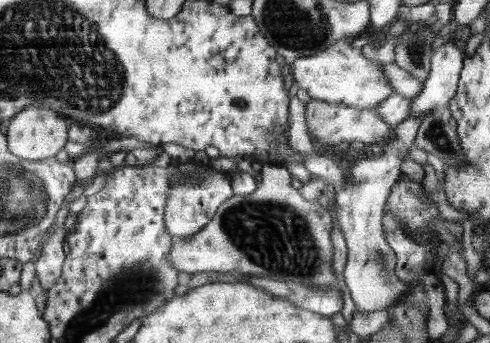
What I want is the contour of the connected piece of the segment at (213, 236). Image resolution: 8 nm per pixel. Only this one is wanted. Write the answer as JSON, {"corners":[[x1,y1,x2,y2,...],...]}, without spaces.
{"corners":[[264,163,261,170,262,183,255,192,248,195,234,194,228,202,220,207,216,214,216,218,213,219,199,234,192,236,191,238,183,238,174,241,173,248,171,249,170,261,176,266,178,271,188,272,193,275,196,272,233,272,237,271,243,276,253,276,262,278,269,278,270,280,282,281,282,282,295,282,301,283,307,287,333,287,337,288,337,276,334,271,334,256,335,247,332,241,332,230,334,229,334,218,329,213,328,208,323,208,321,204,317,204,316,201,311,202,307,198,301,196,301,192,295,186,293,186,293,178,291,172,288,170,286,164,271,164]]}

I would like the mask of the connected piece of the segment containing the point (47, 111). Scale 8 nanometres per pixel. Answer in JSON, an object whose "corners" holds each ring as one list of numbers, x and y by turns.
{"corners":[[28,105,9,121,8,146,12,154,27,161,46,161,57,156,69,139,69,122,56,110,41,105]]}

